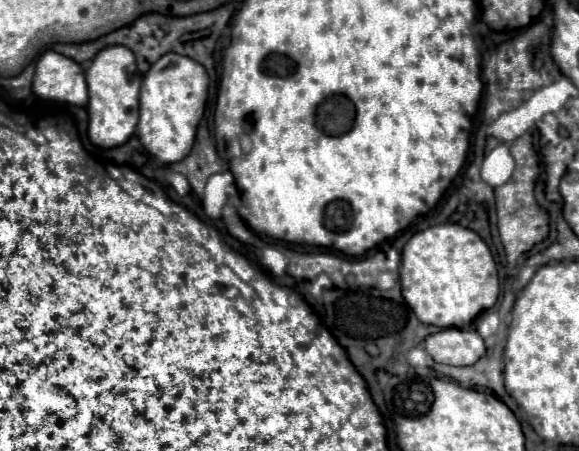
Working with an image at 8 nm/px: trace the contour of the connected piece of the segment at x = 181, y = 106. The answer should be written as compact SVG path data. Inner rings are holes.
M178 53L162 55L144 75L140 89L140 121L136 133L144 149L162 163L182 161L192 149L196 127L204 115L206 95L208 73L198 61Z

